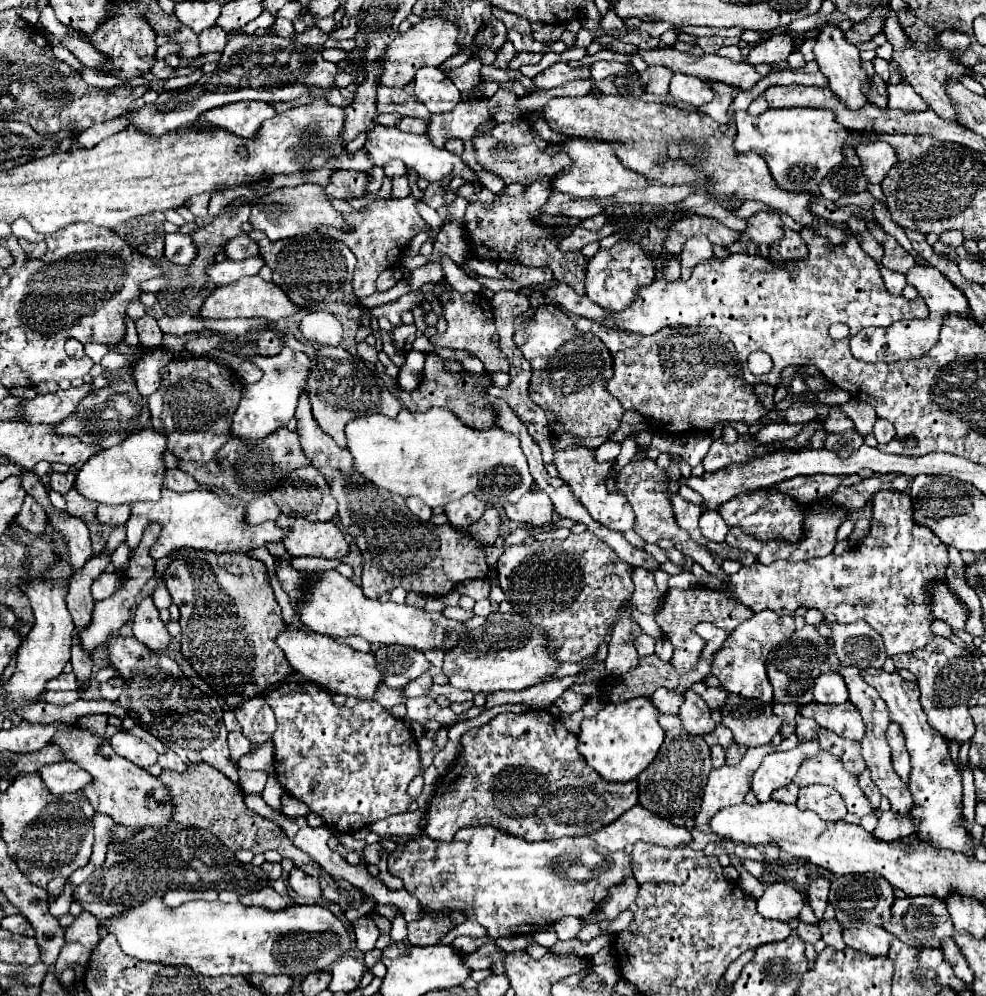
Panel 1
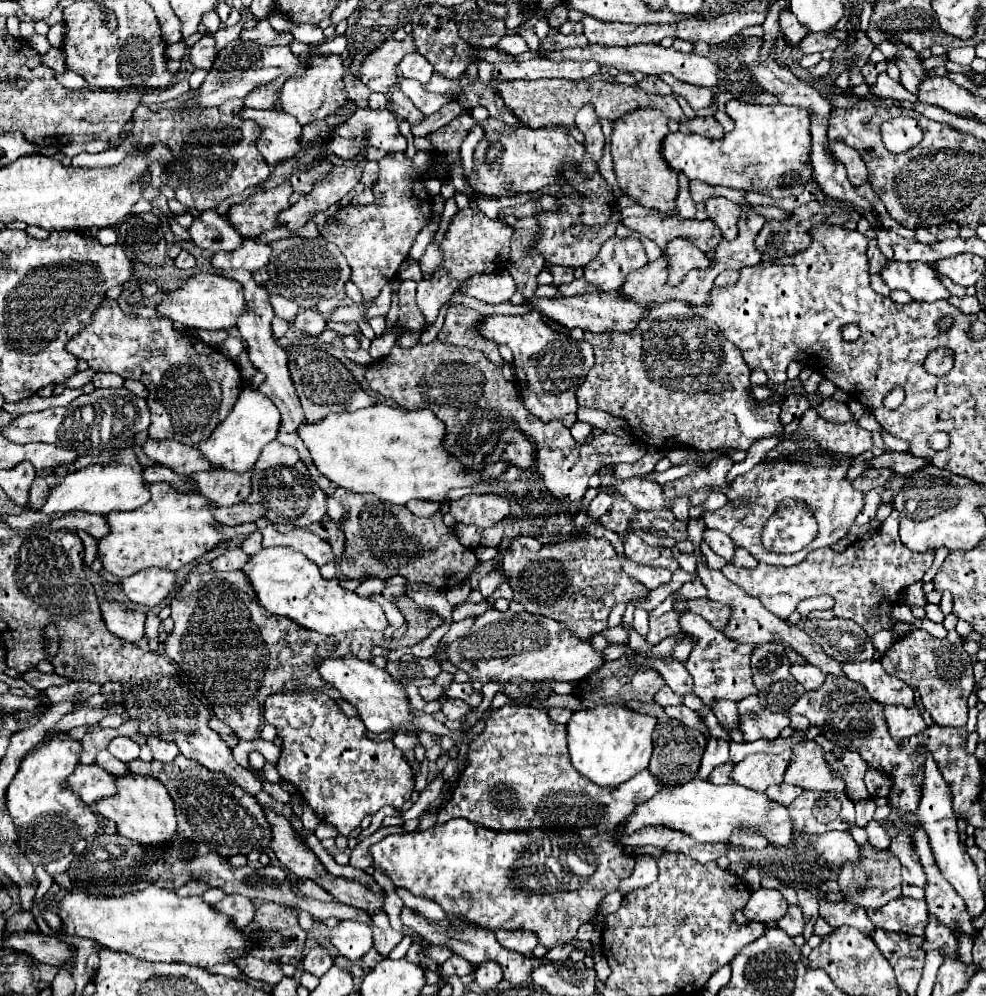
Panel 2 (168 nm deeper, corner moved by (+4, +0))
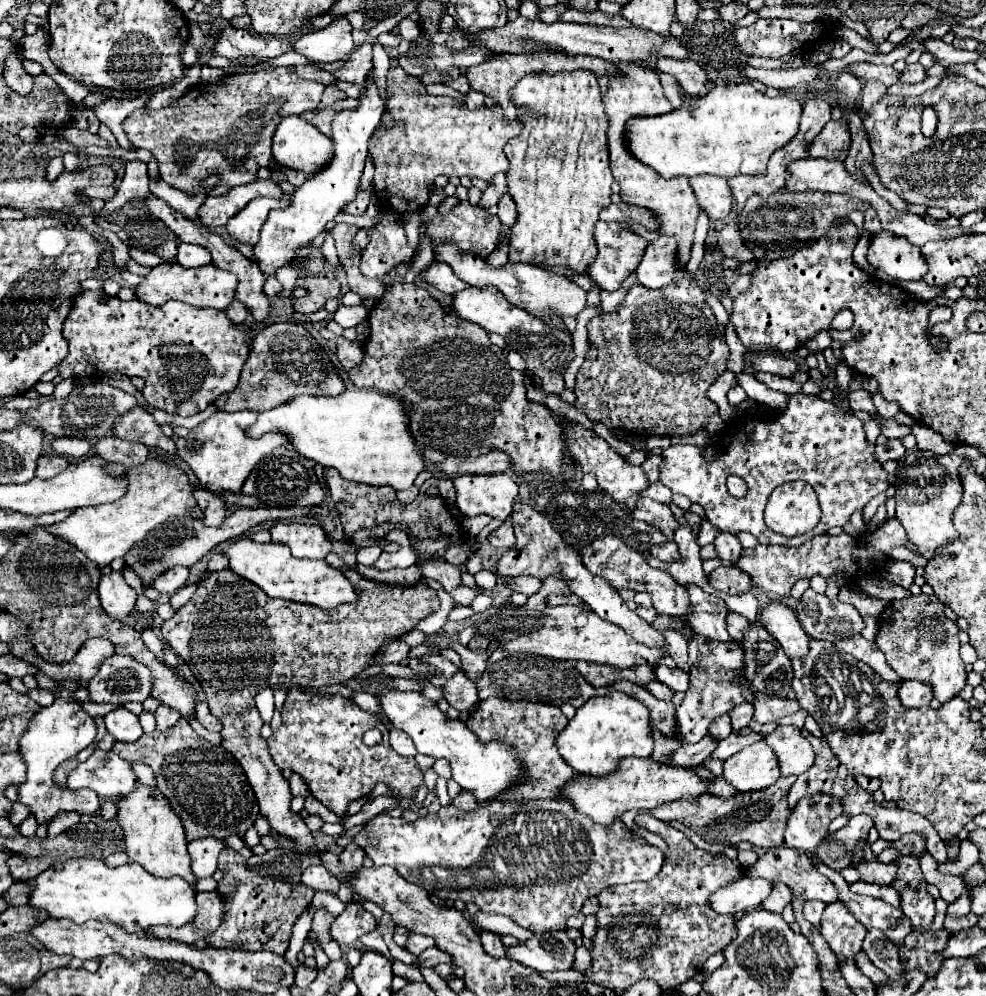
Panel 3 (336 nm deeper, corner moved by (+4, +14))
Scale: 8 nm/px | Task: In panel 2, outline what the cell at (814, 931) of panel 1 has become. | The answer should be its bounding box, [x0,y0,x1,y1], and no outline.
[777,904,805,938]

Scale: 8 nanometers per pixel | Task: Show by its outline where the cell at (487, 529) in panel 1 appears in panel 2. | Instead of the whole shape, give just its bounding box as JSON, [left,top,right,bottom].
[481,524,503,548]

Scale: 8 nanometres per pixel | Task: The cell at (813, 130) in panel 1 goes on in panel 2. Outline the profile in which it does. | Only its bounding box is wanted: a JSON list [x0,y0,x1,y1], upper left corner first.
[661,100,813,198]

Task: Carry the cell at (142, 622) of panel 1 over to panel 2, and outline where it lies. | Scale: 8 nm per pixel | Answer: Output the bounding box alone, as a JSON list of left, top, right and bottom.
[101,602,145,642]

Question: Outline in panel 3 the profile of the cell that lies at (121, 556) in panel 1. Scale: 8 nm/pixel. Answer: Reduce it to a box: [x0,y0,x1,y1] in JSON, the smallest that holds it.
[149,566,189,594]

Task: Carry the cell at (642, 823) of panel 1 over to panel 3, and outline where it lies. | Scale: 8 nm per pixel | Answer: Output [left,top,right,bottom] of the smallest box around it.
[649,776,793,848]

